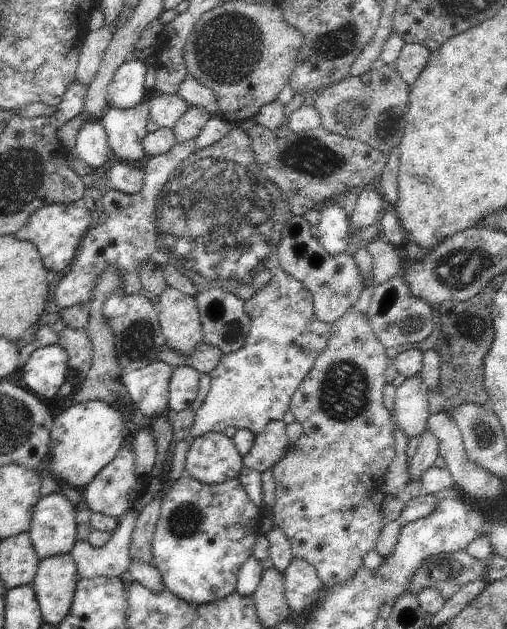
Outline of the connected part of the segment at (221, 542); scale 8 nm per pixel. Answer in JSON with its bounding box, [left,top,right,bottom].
[151,473,263,605]

